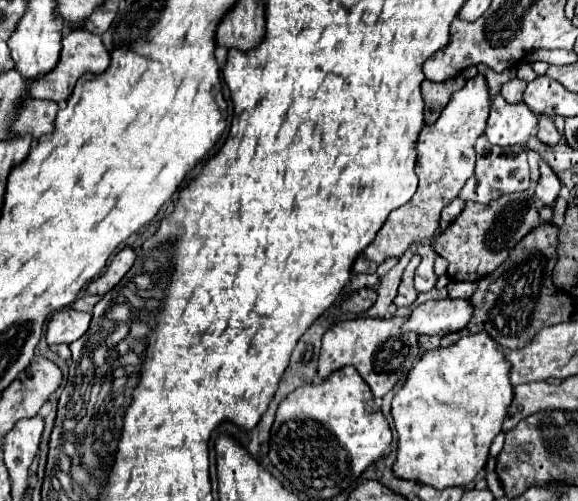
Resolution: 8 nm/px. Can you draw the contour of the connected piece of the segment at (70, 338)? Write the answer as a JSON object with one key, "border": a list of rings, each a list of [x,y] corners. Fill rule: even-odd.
{"border":[[[73,308],[59,310],[51,316],[47,326],[47,344],[71,344],[81,338],[91,322],[89,312],[75,312]]]}

